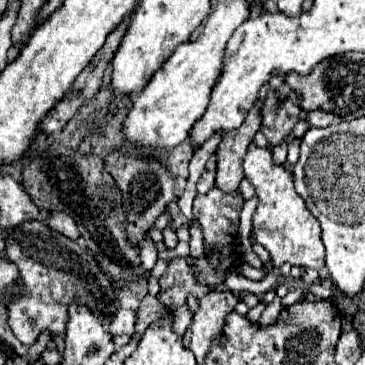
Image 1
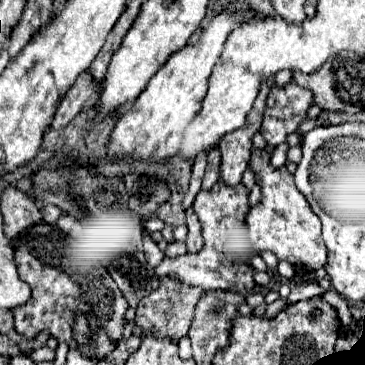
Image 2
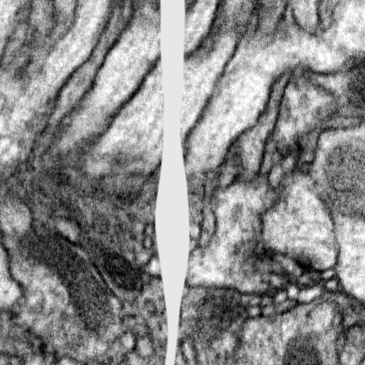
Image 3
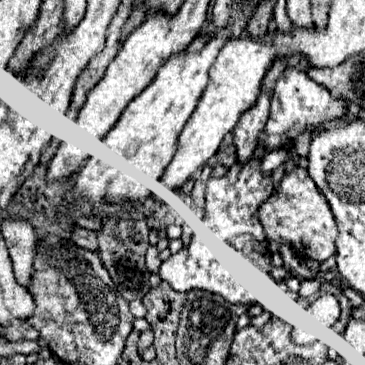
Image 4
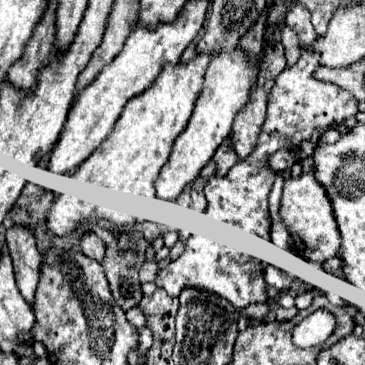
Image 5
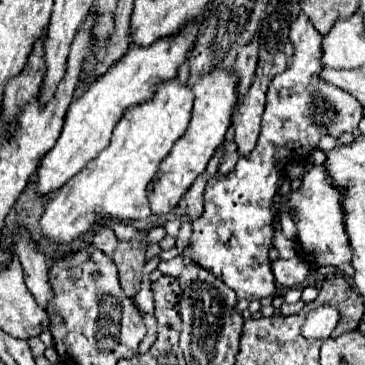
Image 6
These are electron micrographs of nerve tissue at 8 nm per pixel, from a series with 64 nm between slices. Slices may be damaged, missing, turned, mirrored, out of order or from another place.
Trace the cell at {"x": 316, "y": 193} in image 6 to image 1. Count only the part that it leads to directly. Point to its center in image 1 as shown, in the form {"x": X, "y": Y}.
{"x": 282, "y": 225}

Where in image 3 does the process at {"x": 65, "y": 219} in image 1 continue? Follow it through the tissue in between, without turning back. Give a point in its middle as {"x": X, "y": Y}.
{"x": 71, "y": 229}

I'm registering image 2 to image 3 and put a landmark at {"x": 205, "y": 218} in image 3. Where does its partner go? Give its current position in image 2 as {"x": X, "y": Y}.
{"x": 189, "y": 217}

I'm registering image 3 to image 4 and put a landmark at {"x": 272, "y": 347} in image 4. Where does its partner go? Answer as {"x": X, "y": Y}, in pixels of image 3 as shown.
{"x": 282, "y": 338}

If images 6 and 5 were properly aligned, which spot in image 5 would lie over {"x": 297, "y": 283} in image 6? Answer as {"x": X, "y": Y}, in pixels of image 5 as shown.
{"x": 294, "y": 290}

